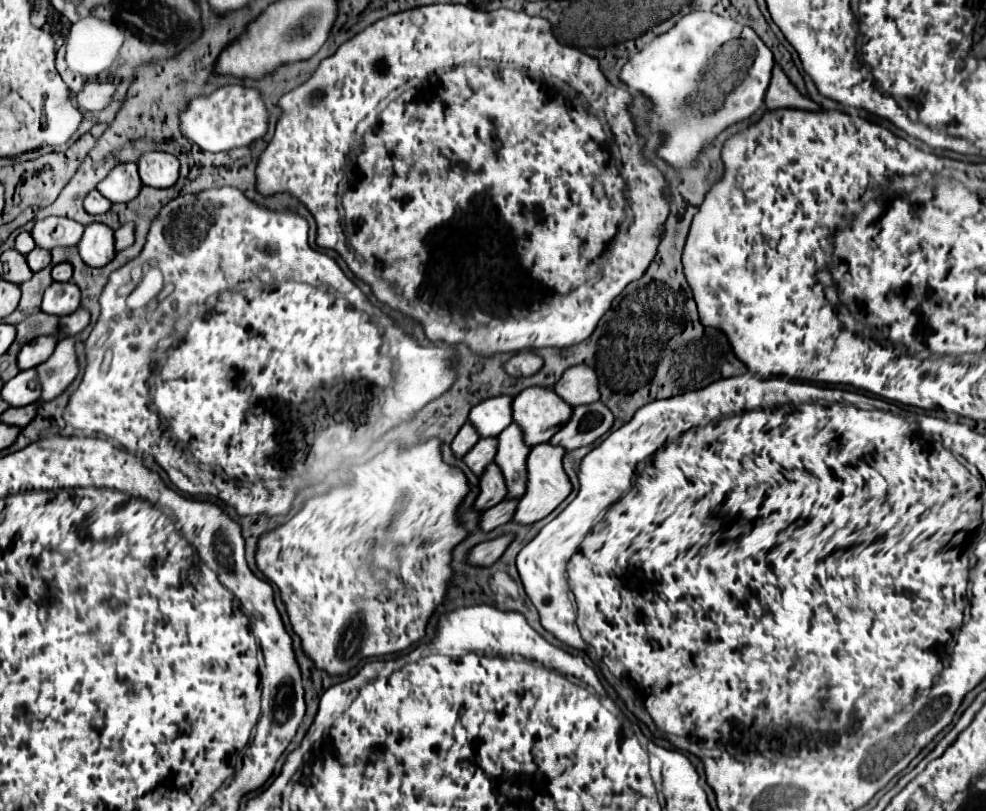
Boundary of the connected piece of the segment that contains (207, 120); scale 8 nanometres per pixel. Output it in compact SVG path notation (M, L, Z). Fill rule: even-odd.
M240 84L216 87L210 95L190 97L184 111L180 111L180 131L184 137L200 145L204 151L230 151L236 147L244 147L252 143L252 137L260 139L268 131L270 111L263 103L258 89Z

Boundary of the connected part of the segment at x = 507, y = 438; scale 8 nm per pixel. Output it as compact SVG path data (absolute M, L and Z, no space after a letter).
M514 423L498 435L498 451L496 451L494 463L504 473L504 483L508 489L508 495L504 499L516 499L520 497L520 493L524 495L528 453L530 453L530 447L524 447L522 431Z

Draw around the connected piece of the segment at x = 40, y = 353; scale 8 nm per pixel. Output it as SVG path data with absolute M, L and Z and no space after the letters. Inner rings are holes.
M36 337L30 343L26 343L16 355L18 369L32 369L32 367L44 363L52 355L56 341L58 341L56 337Z

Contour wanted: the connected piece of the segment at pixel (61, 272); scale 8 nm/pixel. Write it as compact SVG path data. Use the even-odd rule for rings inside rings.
M58 263L58 265L54 265L52 279L54 281L70 281L72 279L72 265L70 263Z

